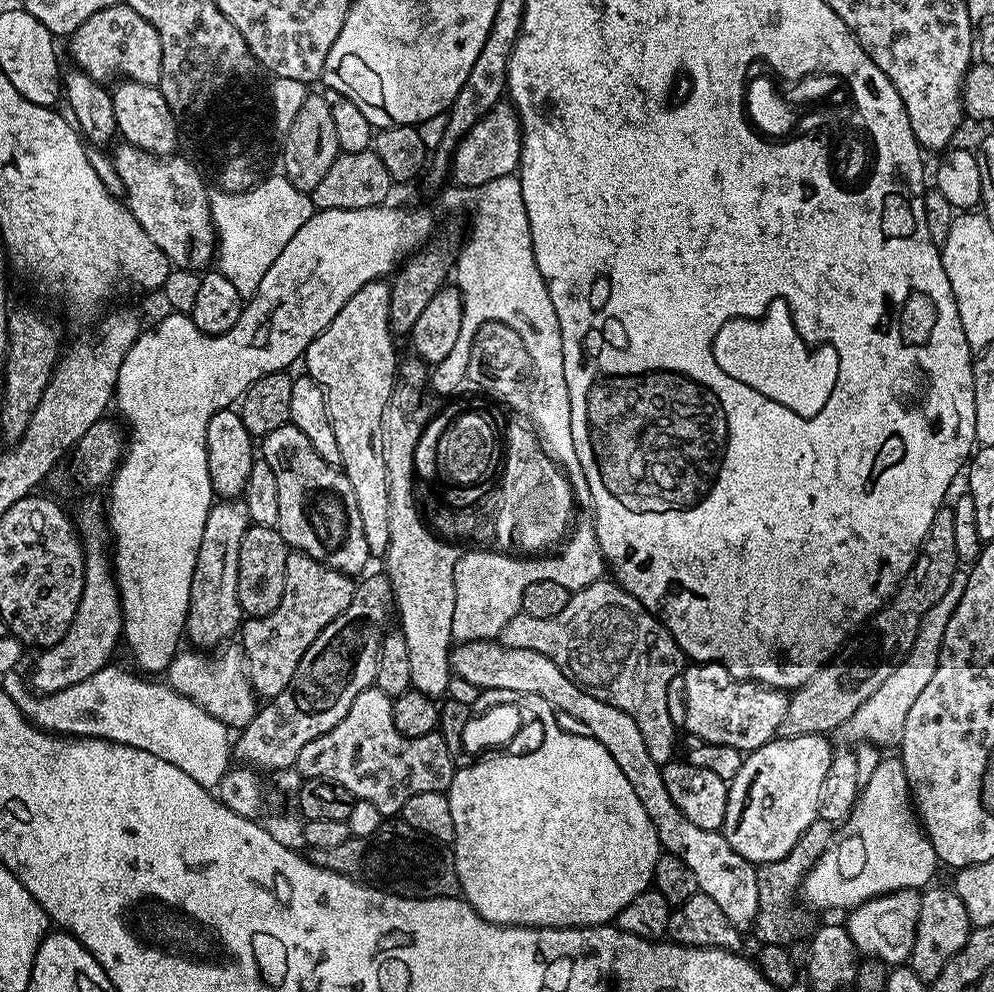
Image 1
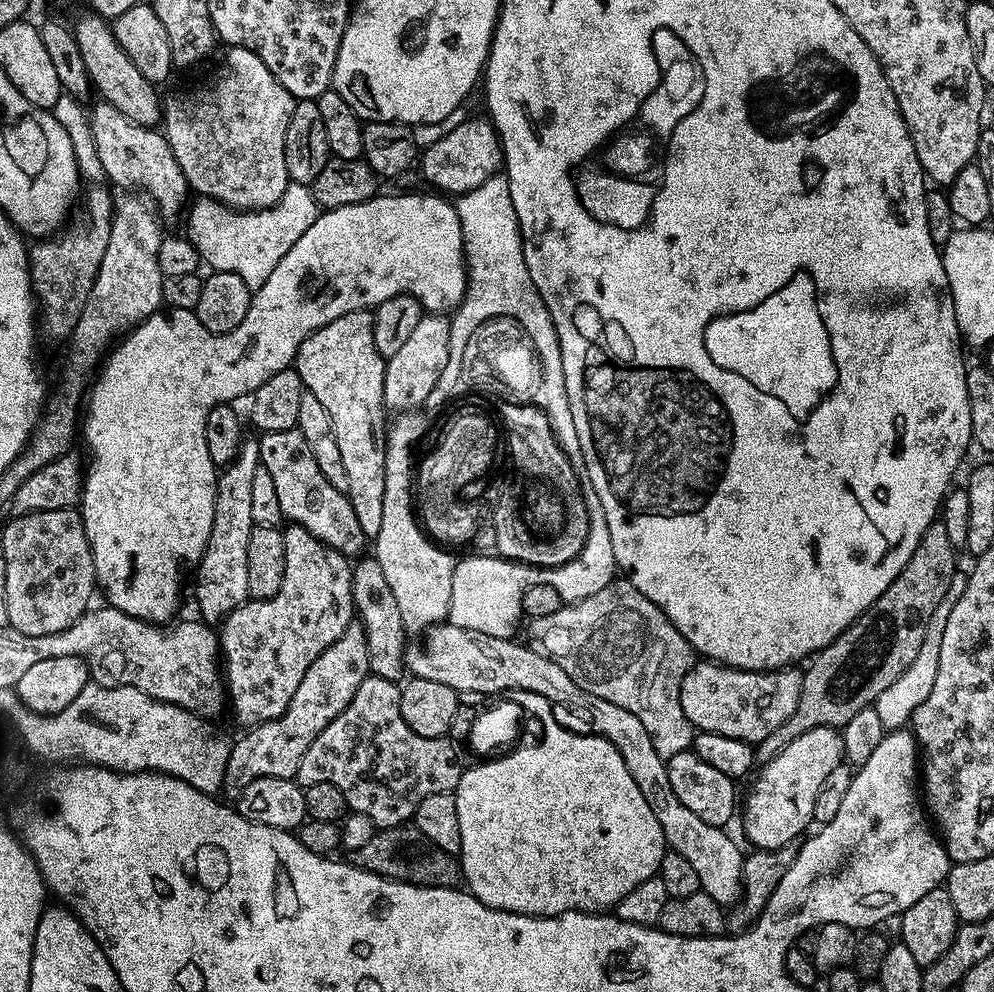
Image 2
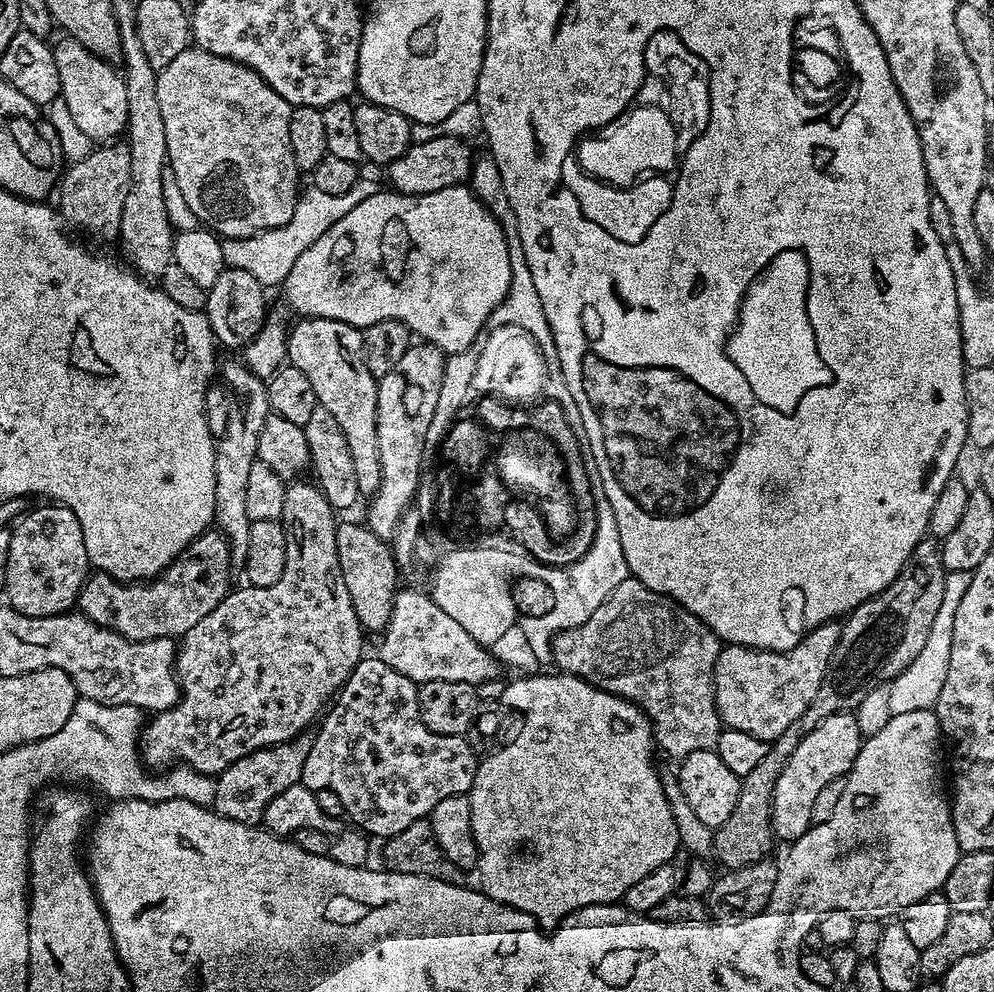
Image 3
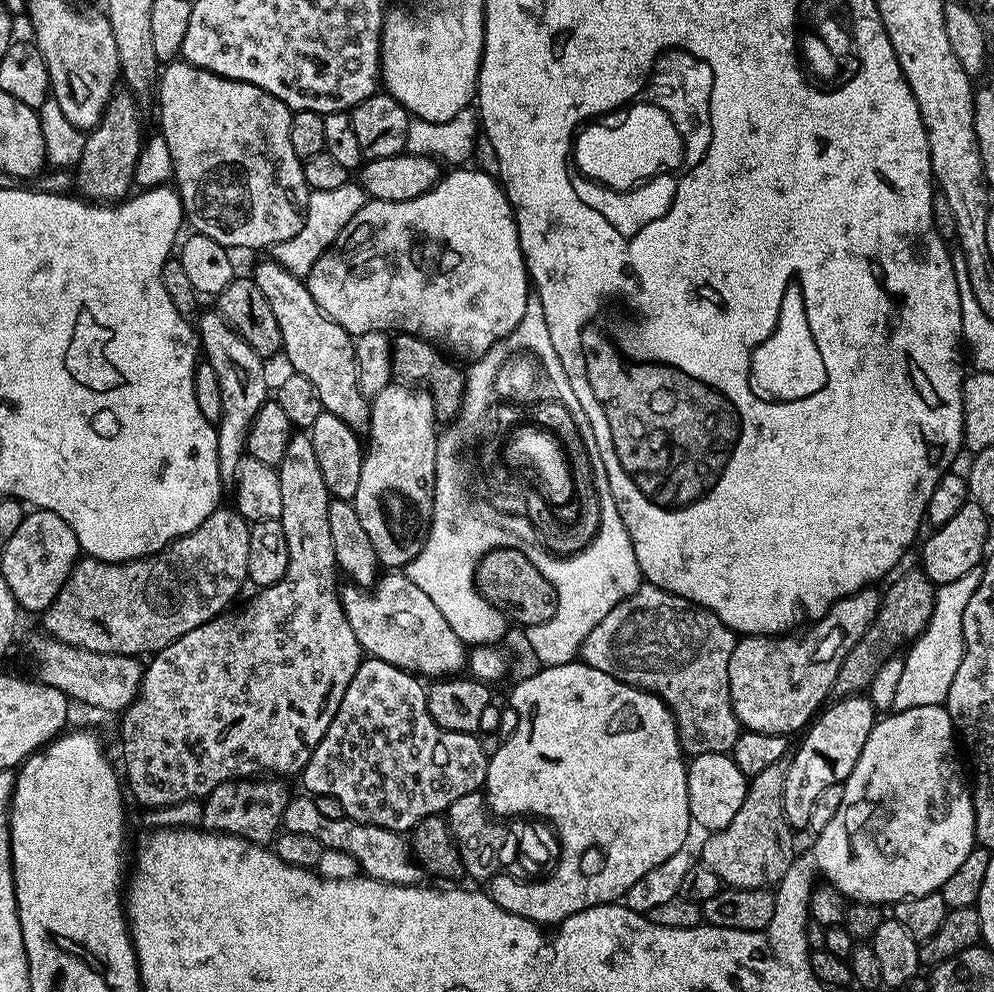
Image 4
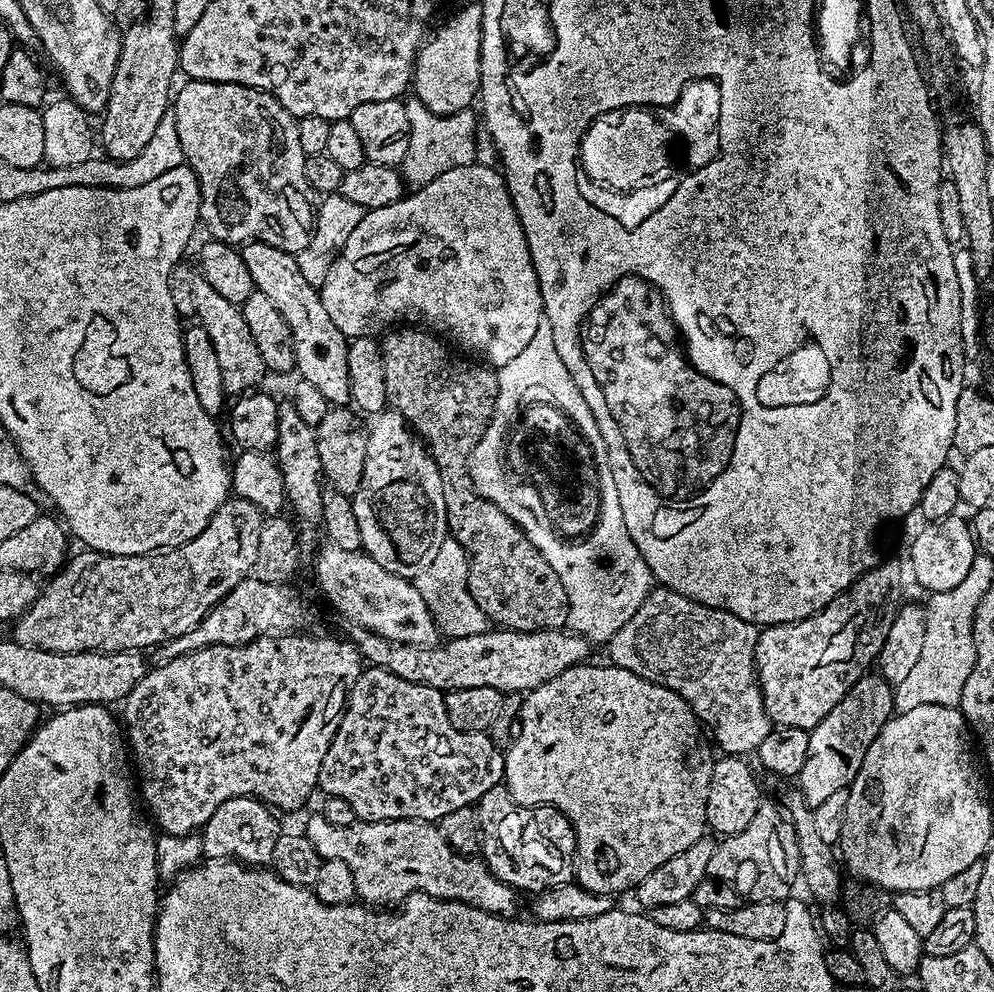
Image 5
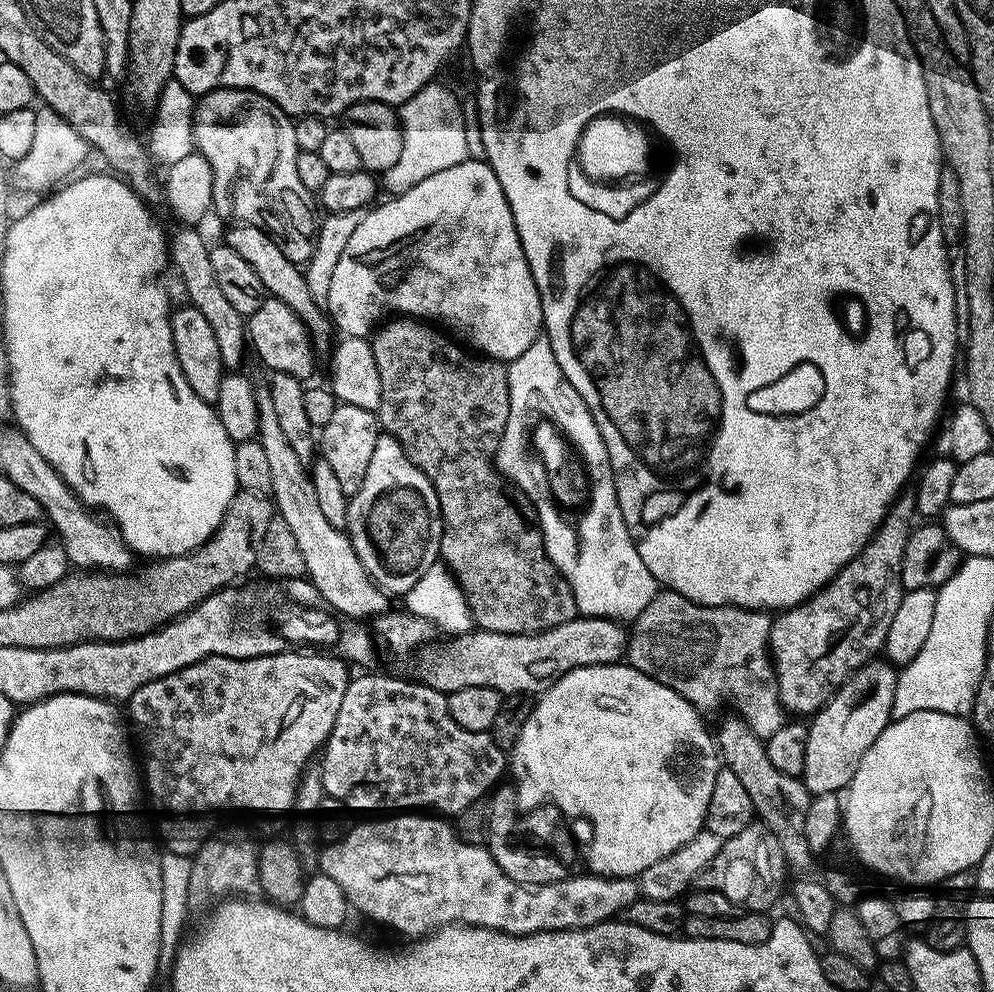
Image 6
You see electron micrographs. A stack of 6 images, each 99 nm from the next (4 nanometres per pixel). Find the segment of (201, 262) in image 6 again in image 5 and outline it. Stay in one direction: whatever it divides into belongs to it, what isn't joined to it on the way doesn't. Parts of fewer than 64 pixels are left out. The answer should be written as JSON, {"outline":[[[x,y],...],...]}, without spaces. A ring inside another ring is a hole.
{"outline":[[[199,278],[194,279],[192,297],[194,298],[195,319],[198,321],[198,327],[206,330],[207,337],[213,343],[214,355],[218,358],[218,370],[222,370],[222,386],[225,393],[229,397],[235,398],[249,390],[255,389],[259,385],[256,383],[263,378],[264,372],[266,373],[266,365],[262,354],[258,354],[258,346],[254,346],[254,338],[246,327],[243,311],[237,305],[226,302],[226,298],[222,298],[222,294],[218,294],[208,282]]]}

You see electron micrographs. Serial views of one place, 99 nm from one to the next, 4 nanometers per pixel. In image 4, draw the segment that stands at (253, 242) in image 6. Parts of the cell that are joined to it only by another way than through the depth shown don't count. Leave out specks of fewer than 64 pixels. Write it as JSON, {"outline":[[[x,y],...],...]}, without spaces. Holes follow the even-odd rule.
{"outline":[[[274,258],[260,260],[256,269],[250,272],[250,278],[266,294],[266,302],[270,302],[270,310],[274,310],[274,318],[278,318],[278,330],[280,331],[280,347],[282,356],[288,359],[288,364],[295,375],[309,380],[318,390],[320,395],[320,407],[323,411],[342,418],[352,428],[357,430],[367,429],[368,413],[370,411],[369,401],[360,392],[360,381],[356,370],[356,344],[353,337],[341,324],[335,324],[330,317],[320,311],[320,307],[313,300],[307,283],[301,277],[290,274]]]}

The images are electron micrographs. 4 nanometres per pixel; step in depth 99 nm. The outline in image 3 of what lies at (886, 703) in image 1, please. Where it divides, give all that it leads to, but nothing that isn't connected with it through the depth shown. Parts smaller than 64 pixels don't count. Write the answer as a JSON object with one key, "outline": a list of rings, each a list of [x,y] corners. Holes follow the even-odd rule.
{"outline":[[[948,572],[944,582],[942,606],[938,610],[938,618],[934,618],[934,626],[930,626],[930,638],[926,638],[926,646],[922,646],[922,654],[906,666],[902,674],[898,674],[888,684],[891,715],[910,714],[910,710],[926,710],[935,705],[938,694],[942,694],[942,682],[946,682],[946,670],[950,664],[950,644],[954,638],[954,614],[958,614],[958,602],[962,602],[962,594],[966,594],[968,576],[962,572]]]}

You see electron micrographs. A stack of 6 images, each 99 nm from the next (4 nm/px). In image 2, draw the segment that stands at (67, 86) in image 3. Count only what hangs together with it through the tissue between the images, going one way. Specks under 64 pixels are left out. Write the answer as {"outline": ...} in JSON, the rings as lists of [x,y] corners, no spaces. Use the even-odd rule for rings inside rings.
{"outline":[[[100,102],[97,105],[96,109],[91,109],[90,119],[94,146],[98,149],[98,158],[104,167],[105,177],[124,188],[130,187],[131,184],[136,188],[145,188],[161,217],[178,215],[180,207],[182,212],[189,199],[190,189],[163,131],[135,124],[130,118],[122,115],[113,104]]]}

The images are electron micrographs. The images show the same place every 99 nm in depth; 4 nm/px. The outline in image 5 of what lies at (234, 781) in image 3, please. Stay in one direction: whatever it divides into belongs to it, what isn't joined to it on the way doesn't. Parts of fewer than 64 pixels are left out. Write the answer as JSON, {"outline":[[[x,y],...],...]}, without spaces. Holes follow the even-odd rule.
{"outline":[[[249,796],[222,802],[199,829],[203,855],[210,860],[238,860],[245,866],[267,865],[272,859],[274,842],[282,832],[282,828],[276,825],[276,816],[277,813],[267,804]]]}

